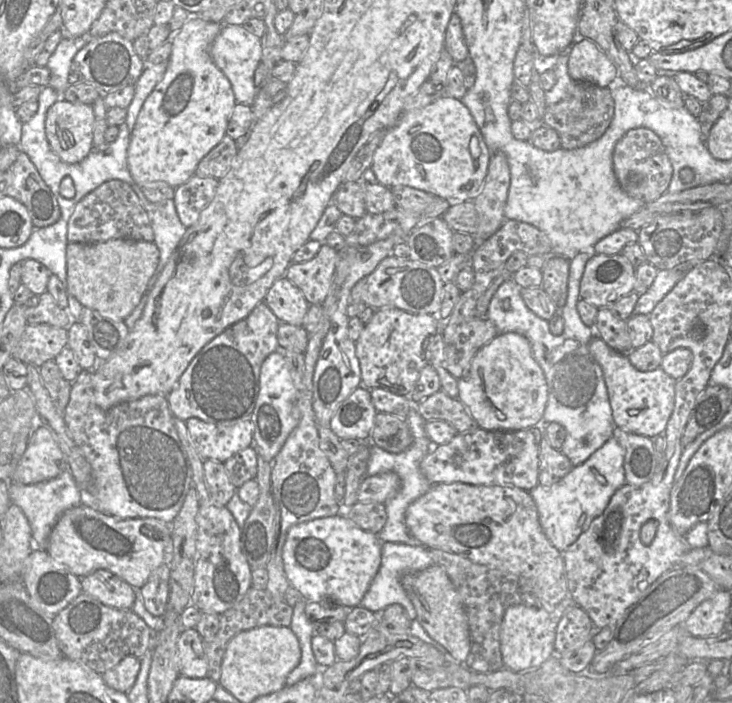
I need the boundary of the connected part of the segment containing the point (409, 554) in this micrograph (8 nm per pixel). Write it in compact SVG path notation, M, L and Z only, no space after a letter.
M382 542L381 565L379 571L359 606L372 611L377 616L380 616L388 606L399 604L406 610L408 618L411 621L416 619L415 608L401 584L401 579L406 573L422 571L433 564L434 561L430 555L429 549L421 544Z

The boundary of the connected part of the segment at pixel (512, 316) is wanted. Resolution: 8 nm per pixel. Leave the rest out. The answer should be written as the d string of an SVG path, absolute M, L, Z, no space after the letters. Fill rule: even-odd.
M592 251L580 252L570 262L568 297L566 304L559 310L564 321L561 335L553 335L549 330L548 321L527 308L521 296L521 287L511 279L499 286L487 311L487 319L494 324L499 334L515 332L525 336L530 342L533 357L541 367L548 386L548 401L540 426L557 422L565 428L566 438L560 450L574 467L584 463L613 437L615 428L602 369L588 348L589 342L596 333L593 327L583 323L577 311L580 282L592 254ZM505 299L510 300L510 307L507 310L503 308Z

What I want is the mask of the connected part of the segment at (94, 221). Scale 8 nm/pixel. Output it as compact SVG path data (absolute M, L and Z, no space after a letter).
M121 180L107 181L83 197L68 220L68 243L91 244L110 239L154 241L154 232L147 212L131 185Z

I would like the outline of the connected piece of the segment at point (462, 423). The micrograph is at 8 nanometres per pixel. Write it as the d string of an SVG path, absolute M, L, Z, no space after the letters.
M442 390L419 402L417 410L425 421L444 420L459 433L474 431L478 428L478 424L460 400L448 396Z

